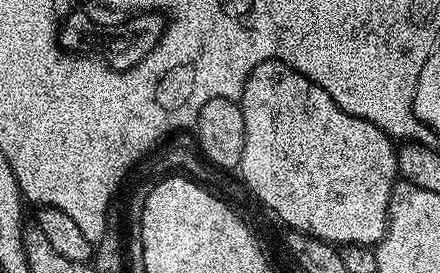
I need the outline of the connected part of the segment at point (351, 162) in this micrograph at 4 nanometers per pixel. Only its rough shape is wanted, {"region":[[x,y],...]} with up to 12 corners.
{"region":[[280,60],[238,172],[291,231],[375,246],[393,137]]}

